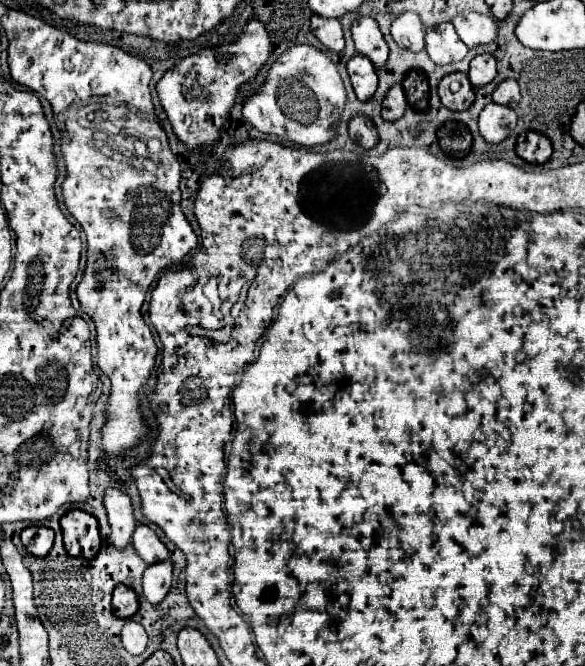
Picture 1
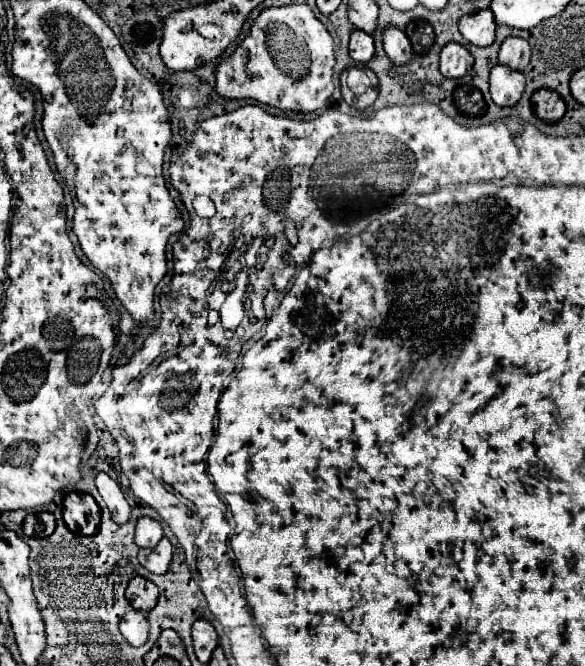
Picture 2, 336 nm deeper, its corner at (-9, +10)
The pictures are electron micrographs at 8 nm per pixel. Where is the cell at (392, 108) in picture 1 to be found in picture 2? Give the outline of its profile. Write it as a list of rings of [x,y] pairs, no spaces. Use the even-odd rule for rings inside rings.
[[[395,26],[385,28],[383,46],[385,46],[385,52],[387,52],[389,60],[395,66],[405,66],[413,58],[413,48],[411,48],[409,38]]]

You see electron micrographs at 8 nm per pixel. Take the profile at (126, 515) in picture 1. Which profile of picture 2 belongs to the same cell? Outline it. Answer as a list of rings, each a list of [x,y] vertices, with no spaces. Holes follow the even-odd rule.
[[[99,472],[95,482],[97,482],[97,490],[103,496],[107,508],[111,510],[113,520],[117,524],[125,524],[129,520],[129,516],[131,516],[131,506],[125,500],[125,494],[119,488],[119,484],[109,474],[105,474],[105,472]]]

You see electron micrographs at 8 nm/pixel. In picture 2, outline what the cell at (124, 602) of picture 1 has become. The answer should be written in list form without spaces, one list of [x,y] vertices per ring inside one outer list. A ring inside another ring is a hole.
[[[133,578],[127,586],[127,600],[131,602],[131,606],[135,610],[141,610],[141,612],[149,612],[155,608],[157,604],[157,598],[159,598],[159,590],[157,586],[147,580],[147,578]]]

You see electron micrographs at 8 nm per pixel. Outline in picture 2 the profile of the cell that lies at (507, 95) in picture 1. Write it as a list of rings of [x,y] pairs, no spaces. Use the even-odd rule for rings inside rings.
[[[511,36],[501,44],[501,50],[499,50],[499,64],[501,66],[523,72],[529,64],[529,58],[531,58],[531,48],[529,48],[527,40]]]

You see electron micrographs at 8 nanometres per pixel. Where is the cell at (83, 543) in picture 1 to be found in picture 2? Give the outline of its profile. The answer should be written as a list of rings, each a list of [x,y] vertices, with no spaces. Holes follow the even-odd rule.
[[[73,492],[63,502],[63,520],[73,534],[93,536],[99,532],[101,512],[93,496]]]

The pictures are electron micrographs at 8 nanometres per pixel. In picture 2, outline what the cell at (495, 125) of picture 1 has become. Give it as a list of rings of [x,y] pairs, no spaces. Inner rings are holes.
[[[495,66],[491,76],[491,98],[497,106],[515,106],[525,90],[525,76],[505,66]]]

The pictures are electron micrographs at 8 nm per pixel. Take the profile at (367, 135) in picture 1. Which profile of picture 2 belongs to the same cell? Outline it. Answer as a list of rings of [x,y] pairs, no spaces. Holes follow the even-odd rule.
[[[367,70],[367,74],[369,74],[369,78],[371,78],[371,88],[369,88],[365,94],[359,94],[359,96],[349,90],[345,72],[341,74],[341,94],[343,94],[345,102],[347,102],[349,106],[357,108],[357,110],[365,110],[365,108],[369,108],[369,106],[377,100],[377,76],[375,76],[371,70]]]

